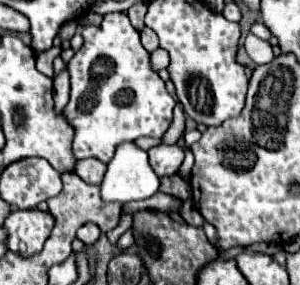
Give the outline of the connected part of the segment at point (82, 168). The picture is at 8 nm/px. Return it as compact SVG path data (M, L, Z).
M94 158L78 160L76 174L82 176L82 180L86 180L88 184L100 184L106 174L106 164L100 160L94 160Z

